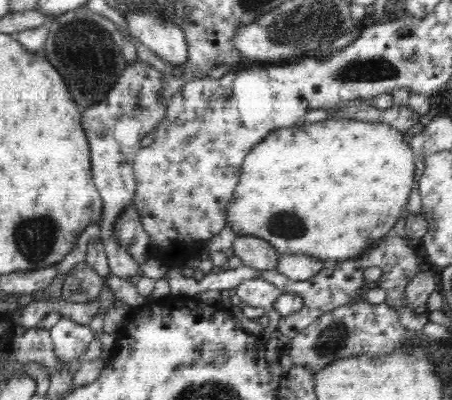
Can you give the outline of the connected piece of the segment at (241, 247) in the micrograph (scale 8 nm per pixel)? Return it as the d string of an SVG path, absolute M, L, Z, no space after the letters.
M236 235L232 241L232 248L234 255L239 256L243 265L257 270L276 270L280 252L265 239Z

